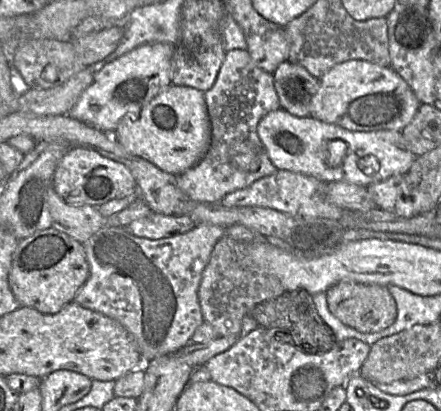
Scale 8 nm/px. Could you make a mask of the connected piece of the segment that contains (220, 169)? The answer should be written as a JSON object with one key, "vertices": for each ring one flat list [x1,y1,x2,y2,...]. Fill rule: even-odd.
{"vertices":[[245,49,226,51,215,83,204,92,204,97,211,124,209,148,197,164,176,175,176,181,179,189,190,199,219,203,228,193,246,188,256,180,277,171,261,144,257,127,266,114,280,109,281,105,274,88,273,74,257,67],[245,140,259,150,258,168,254,171,239,170,232,163,231,145]]}

